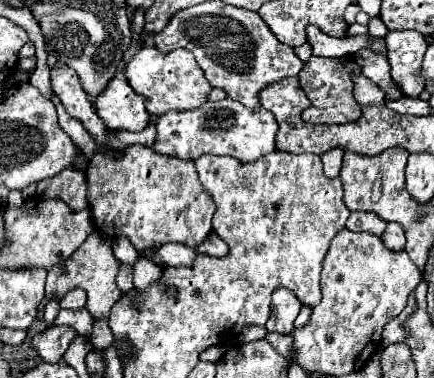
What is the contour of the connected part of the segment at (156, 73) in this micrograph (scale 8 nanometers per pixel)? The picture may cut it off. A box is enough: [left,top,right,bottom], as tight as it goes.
[125,46,213,114]

